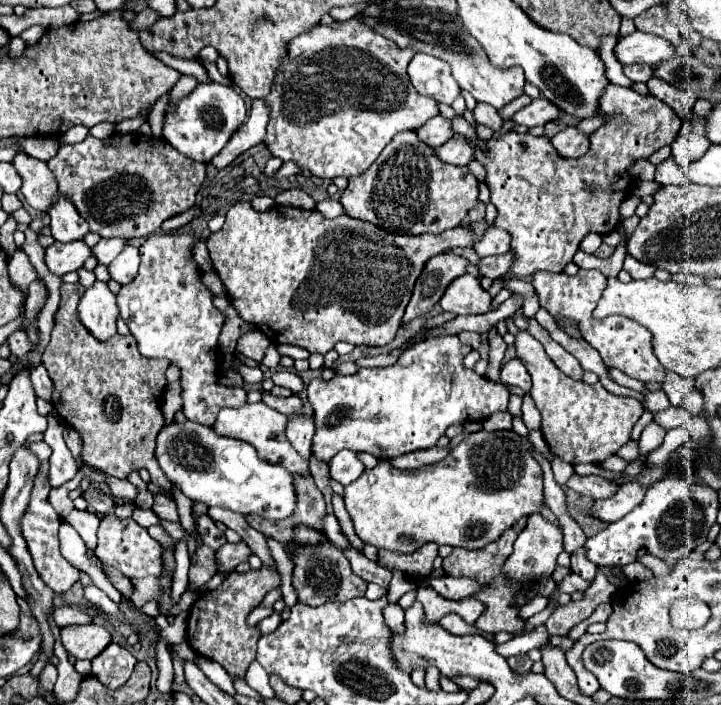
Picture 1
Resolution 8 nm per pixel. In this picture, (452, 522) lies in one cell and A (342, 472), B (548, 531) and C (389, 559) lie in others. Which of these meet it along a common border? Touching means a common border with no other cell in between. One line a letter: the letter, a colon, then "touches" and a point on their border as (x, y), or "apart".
A: touches (356, 478)
B: touches (545, 518)
C: touches (410, 552)

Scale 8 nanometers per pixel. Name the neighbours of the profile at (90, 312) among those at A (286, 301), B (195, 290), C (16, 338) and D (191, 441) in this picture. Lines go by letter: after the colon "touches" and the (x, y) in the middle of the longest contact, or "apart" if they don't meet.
A: apart
B: touches (117, 306)
C: apart
D: apart

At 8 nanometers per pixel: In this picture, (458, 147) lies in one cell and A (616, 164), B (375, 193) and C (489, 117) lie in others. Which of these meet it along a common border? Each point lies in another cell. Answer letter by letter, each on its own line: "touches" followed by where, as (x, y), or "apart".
A: touches (468, 143)
B: touches (446, 162)
C: apart

